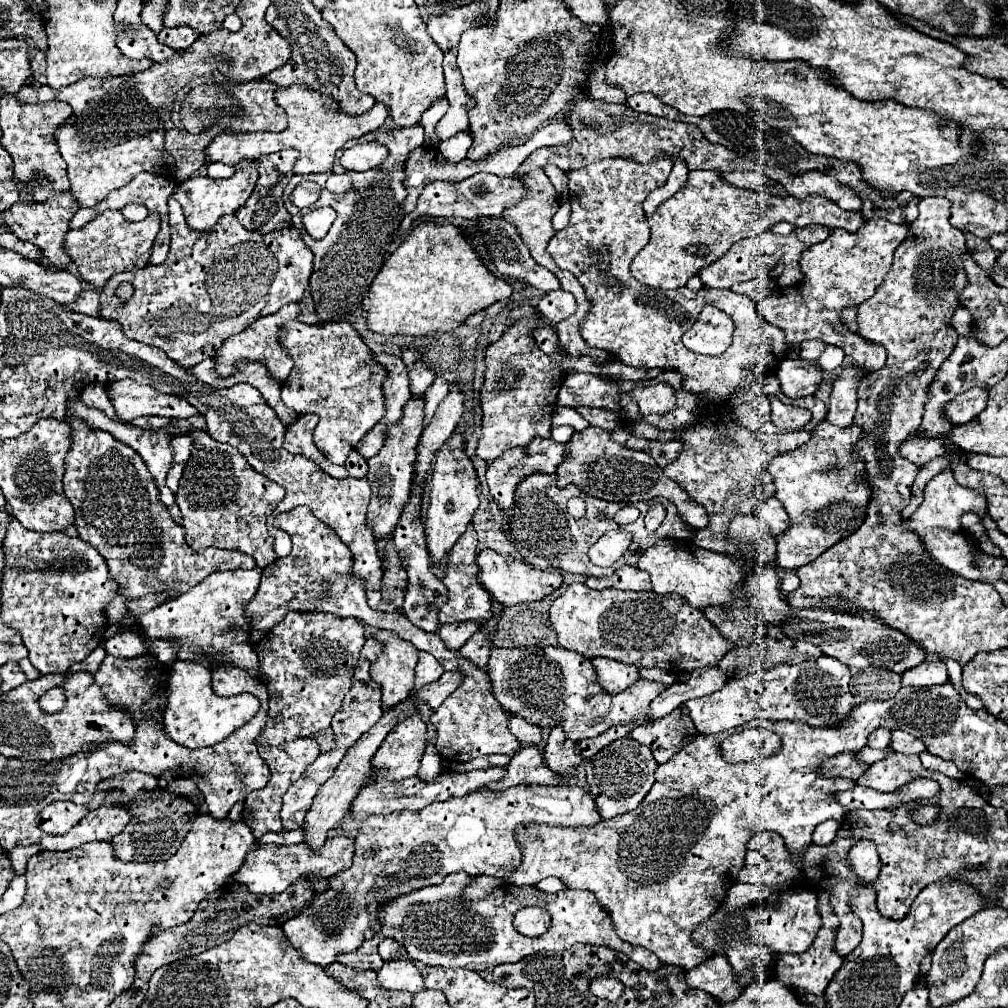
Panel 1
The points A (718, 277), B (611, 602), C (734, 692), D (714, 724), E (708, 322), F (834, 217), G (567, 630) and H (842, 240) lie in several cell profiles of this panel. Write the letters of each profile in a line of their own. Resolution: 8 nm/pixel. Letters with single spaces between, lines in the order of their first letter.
A
B G
C D
E
F
H

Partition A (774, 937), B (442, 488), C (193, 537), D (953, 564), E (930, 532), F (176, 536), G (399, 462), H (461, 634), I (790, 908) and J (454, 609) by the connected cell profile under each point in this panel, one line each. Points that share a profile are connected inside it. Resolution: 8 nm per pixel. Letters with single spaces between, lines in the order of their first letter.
A I
B
C
D E
F
G
H
J

